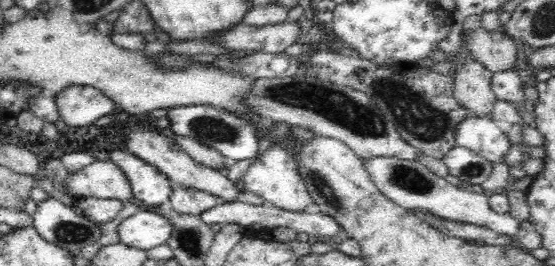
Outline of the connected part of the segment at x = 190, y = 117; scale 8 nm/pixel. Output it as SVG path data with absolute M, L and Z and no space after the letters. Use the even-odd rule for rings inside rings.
M211 105L199 106L178 106L168 111L168 118L171 124L168 133L178 137L186 137L218 150L225 158L235 162L237 160L248 160L255 158L259 148L259 137L243 118L236 117L236 114L227 110L215 108Z

